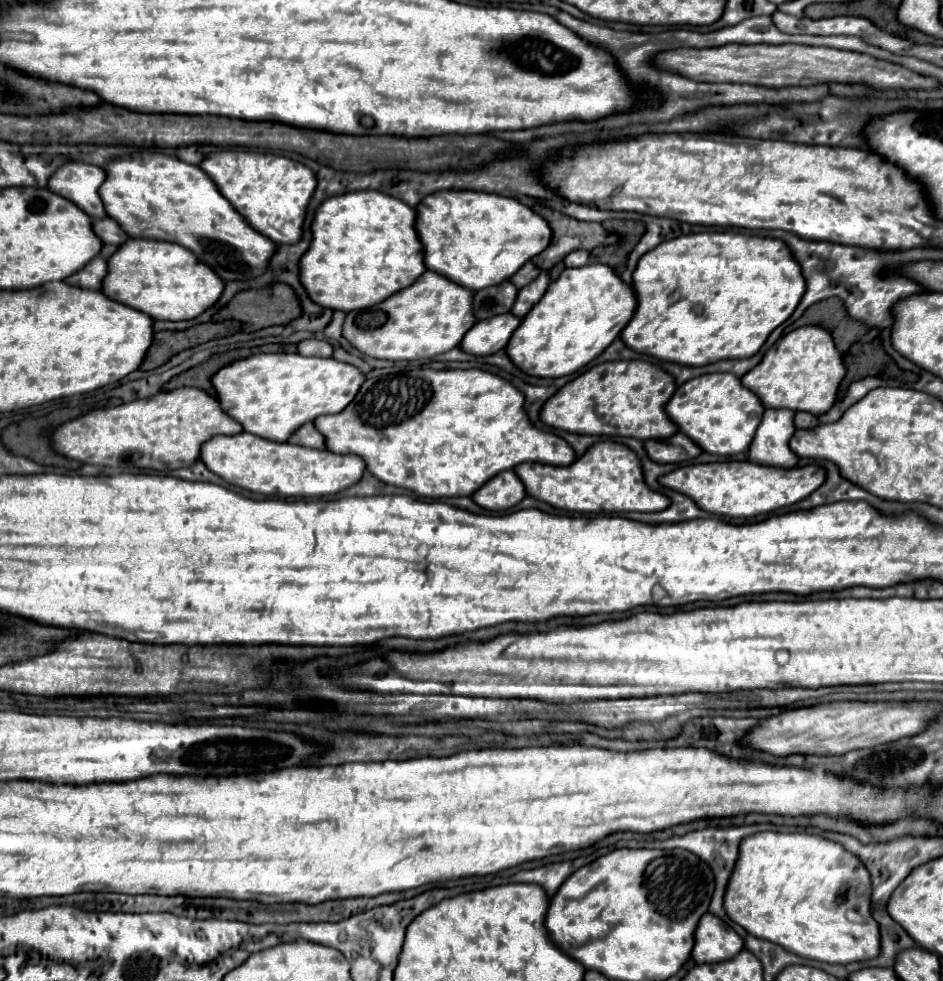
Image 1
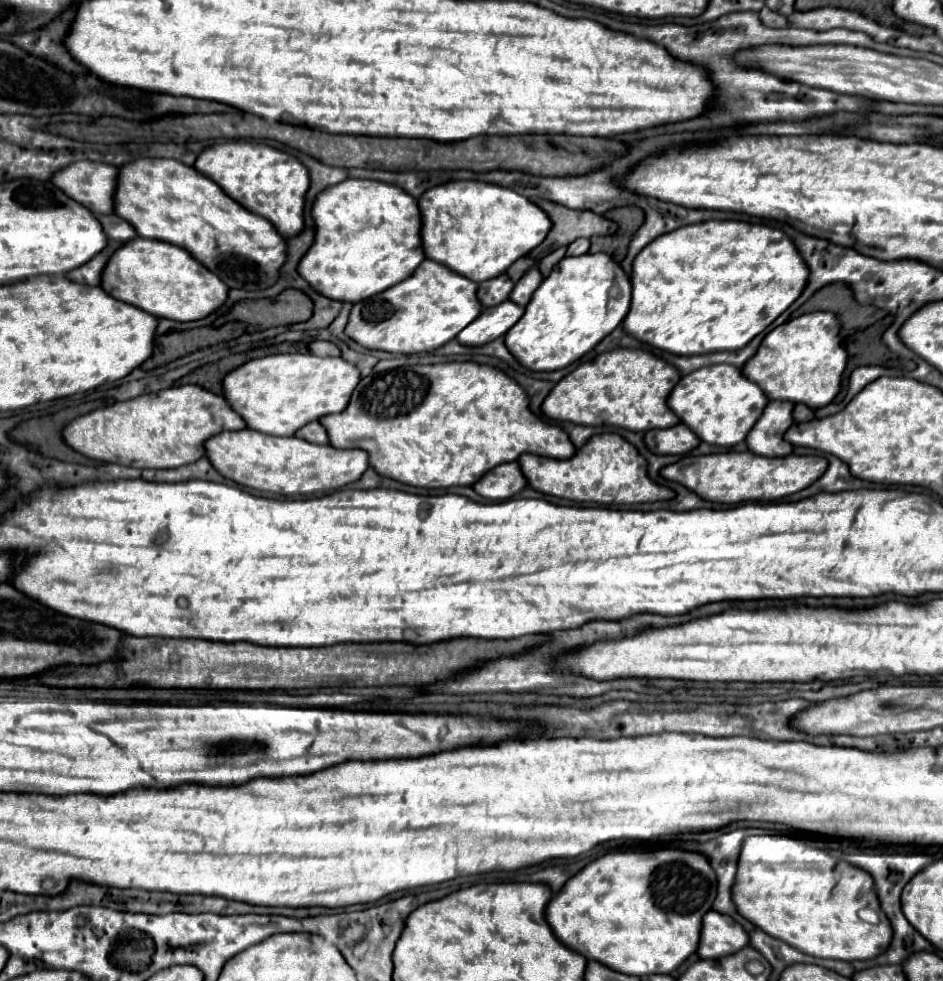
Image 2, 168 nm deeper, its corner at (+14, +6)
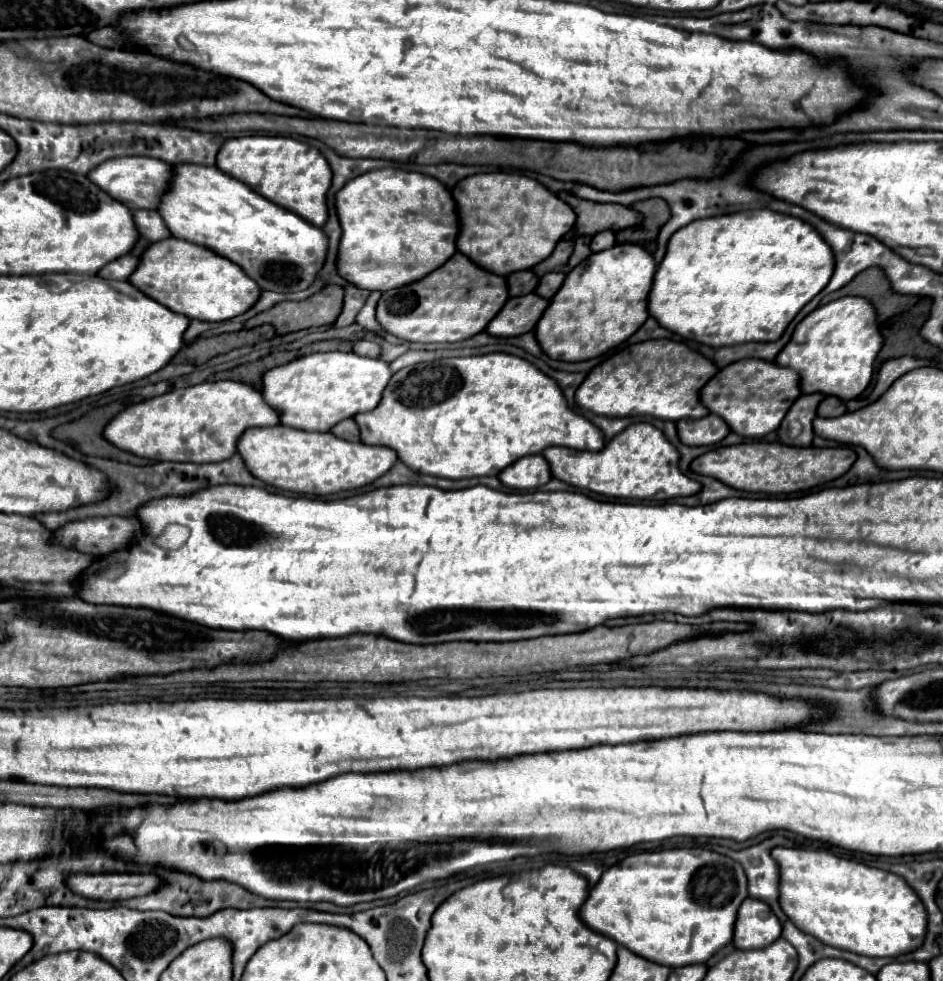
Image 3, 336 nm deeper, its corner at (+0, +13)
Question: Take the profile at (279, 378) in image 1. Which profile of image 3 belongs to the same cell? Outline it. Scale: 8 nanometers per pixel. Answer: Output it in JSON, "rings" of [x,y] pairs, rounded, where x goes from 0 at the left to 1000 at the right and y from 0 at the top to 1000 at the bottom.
{"rings":[[[329,360],[308,370],[284,376],[278,382],[278,405],[295,419],[297,431],[320,439],[350,439],[358,429],[394,419],[414,386],[411,370],[378,360]]]}

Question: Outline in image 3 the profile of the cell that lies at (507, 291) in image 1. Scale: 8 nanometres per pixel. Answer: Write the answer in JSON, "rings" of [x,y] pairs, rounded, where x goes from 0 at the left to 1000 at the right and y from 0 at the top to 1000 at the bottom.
{"rings":[[[547,276],[547,280],[539,280],[537,282],[539,288],[539,299],[545,301],[558,301],[564,299],[571,291],[571,282],[566,280],[566,276]]]}

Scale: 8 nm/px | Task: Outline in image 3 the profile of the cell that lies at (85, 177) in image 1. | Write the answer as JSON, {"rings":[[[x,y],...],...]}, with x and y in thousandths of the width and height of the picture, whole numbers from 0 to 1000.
{"rings":[[[127,160],[127,162],[112,162],[106,166],[106,170],[100,170],[93,180],[98,187],[104,187],[104,191],[121,201],[123,205],[131,207],[136,213],[165,213],[170,199],[178,191],[178,180],[182,178],[182,168],[161,162],[161,160]]]}

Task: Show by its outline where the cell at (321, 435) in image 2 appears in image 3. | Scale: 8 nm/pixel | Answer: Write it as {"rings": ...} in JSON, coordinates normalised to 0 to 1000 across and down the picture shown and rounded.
{"rings":[[[365,427],[365,429],[356,431],[356,435],[352,435],[350,441],[361,448],[367,448],[367,450],[382,450],[382,439],[380,439],[380,433],[375,431],[375,427]]]}

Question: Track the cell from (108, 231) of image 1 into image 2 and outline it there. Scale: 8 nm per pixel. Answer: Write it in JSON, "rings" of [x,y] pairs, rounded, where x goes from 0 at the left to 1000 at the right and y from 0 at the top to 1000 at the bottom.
{"rings":[[[115,218],[115,220],[104,220],[108,226],[108,232],[112,234],[115,243],[121,243],[125,247],[138,247],[144,243],[144,234],[125,218]]]}

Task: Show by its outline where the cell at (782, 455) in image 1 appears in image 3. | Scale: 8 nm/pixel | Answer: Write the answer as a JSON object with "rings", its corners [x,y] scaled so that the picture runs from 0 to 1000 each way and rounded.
{"rings":[[[872,401],[861,403],[848,403],[844,411],[836,417],[836,423],[831,425],[831,431],[825,437],[825,448],[829,452],[840,452],[844,456],[857,456],[861,454],[861,427],[865,425],[865,415],[874,407]]]}

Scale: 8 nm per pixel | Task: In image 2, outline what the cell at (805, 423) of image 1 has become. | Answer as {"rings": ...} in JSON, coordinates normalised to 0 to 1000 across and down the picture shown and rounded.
{"rings":[[[844,412],[842,416],[842,428],[844,430],[857,430],[863,426],[863,418],[859,414],[853,414],[853,412]]]}

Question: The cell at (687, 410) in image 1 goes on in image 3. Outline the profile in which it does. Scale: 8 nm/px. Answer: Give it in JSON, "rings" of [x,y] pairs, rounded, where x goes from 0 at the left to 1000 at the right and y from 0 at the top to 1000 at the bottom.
{"rings":[[[787,366],[766,374],[747,397],[742,409],[753,421],[768,427],[774,439],[787,445],[810,445],[825,437],[834,419],[848,403],[848,382],[842,376],[825,374],[808,366]]]}

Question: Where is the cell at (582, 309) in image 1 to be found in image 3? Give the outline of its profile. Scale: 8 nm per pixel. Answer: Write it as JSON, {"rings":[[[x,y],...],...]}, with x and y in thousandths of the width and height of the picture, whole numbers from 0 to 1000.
{"rings":[[[662,248],[662,250],[651,250],[647,254],[628,258],[624,262],[624,266],[615,268],[600,280],[594,297],[583,305],[583,311],[579,313],[577,321],[573,323],[573,329],[566,335],[573,356],[581,364],[592,366],[592,368],[621,368],[621,366],[634,364],[634,362],[643,360],[645,356],[657,352],[687,323],[685,305],[687,305],[687,297],[691,293],[694,278],[696,278],[696,268],[694,268],[691,260],[685,258],[679,250]]]}

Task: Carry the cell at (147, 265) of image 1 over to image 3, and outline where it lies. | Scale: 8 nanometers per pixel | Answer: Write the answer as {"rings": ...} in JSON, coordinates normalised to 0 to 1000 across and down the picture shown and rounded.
{"rings":[[[176,242],[161,248],[151,258],[144,276],[136,282],[136,286],[153,301],[161,303],[185,319],[193,319],[210,327],[238,327],[250,323],[265,315],[278,297],[246,266],[218,252],[187,242]]]}

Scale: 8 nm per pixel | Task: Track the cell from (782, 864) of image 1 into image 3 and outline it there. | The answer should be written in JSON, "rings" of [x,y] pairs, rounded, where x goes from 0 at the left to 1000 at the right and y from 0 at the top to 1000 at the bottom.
{"rings":[[[821,863],[819,874],[825,878],[827,884],[827,927],[848,949],[859,951],[861,955],[887,967],[903,969],[918,976],[952,976],[978,963],[982,953],[982,929],[969,906],[965,906],[957,894],[912,878],[887,874],[873,865]]]}

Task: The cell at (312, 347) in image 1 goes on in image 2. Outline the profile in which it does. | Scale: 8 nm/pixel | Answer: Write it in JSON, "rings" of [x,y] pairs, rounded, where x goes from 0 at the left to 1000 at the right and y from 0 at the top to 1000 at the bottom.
{"rings":[[[335,347],[329,351],[329,359],[335,363],[361,363],[361,355],[352,349],[344,349],[344,347]]]}

